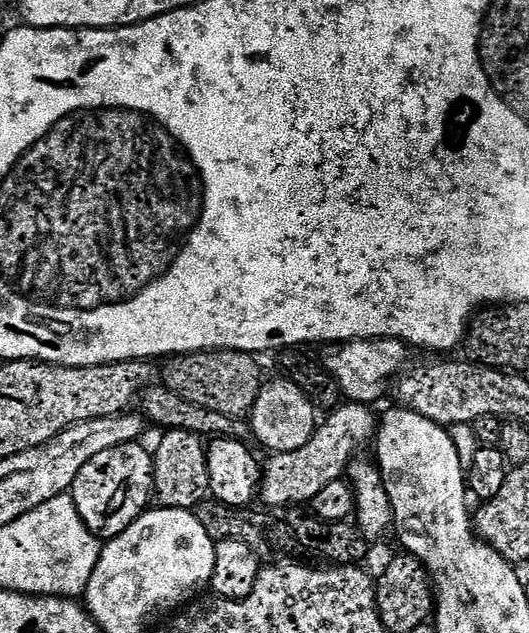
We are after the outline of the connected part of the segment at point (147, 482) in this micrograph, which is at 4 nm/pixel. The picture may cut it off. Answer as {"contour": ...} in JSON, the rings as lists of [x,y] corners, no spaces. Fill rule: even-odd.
{"contour":[[[134,441],[104,450],[77,475],[70,493],[81,518],[97,535],[107,539],[116,537],[149,509],[154,498],[154,460],[153,453],[143,446],[143,443]]]}

